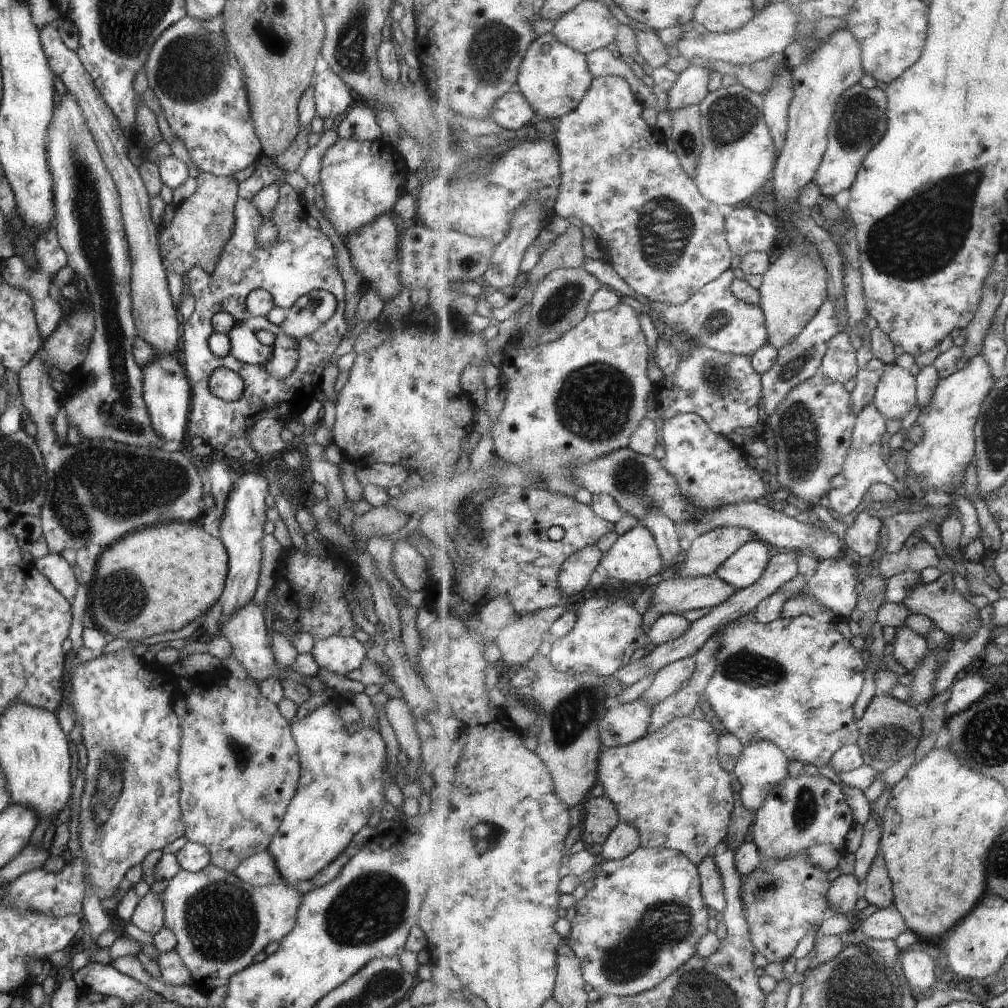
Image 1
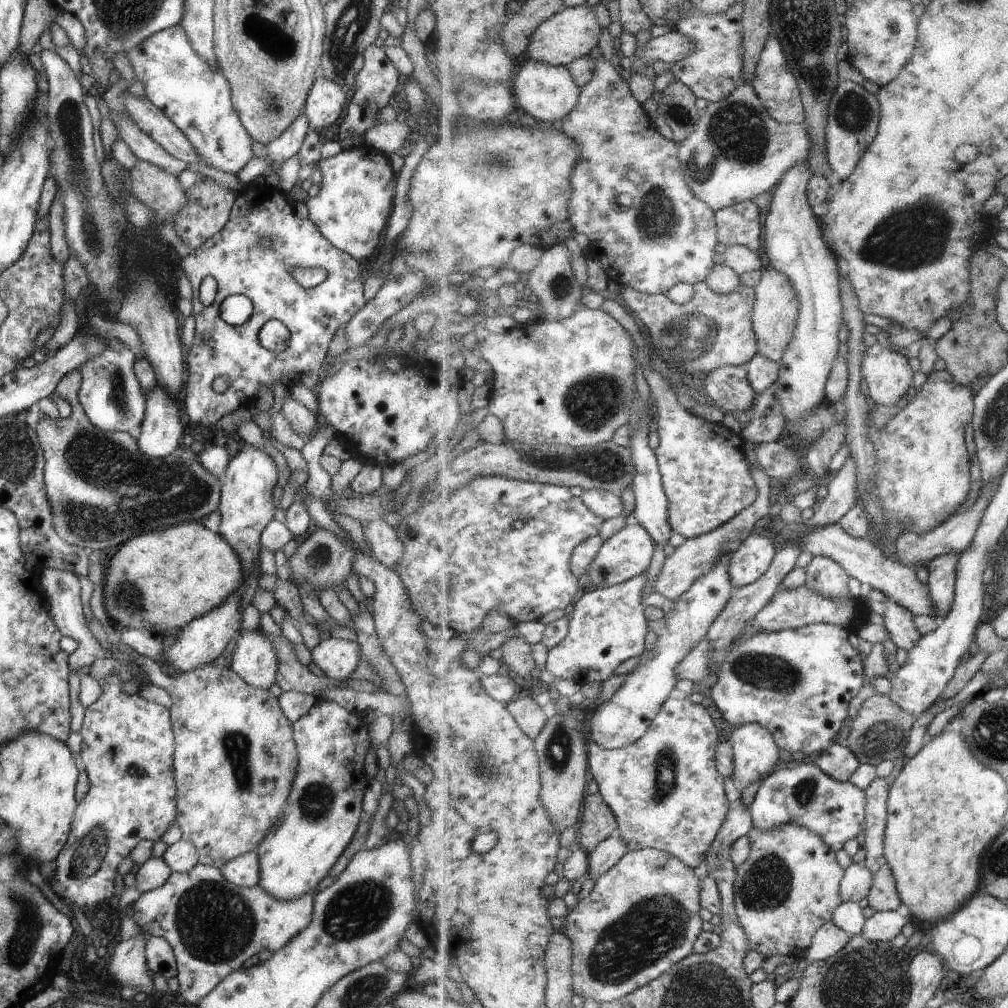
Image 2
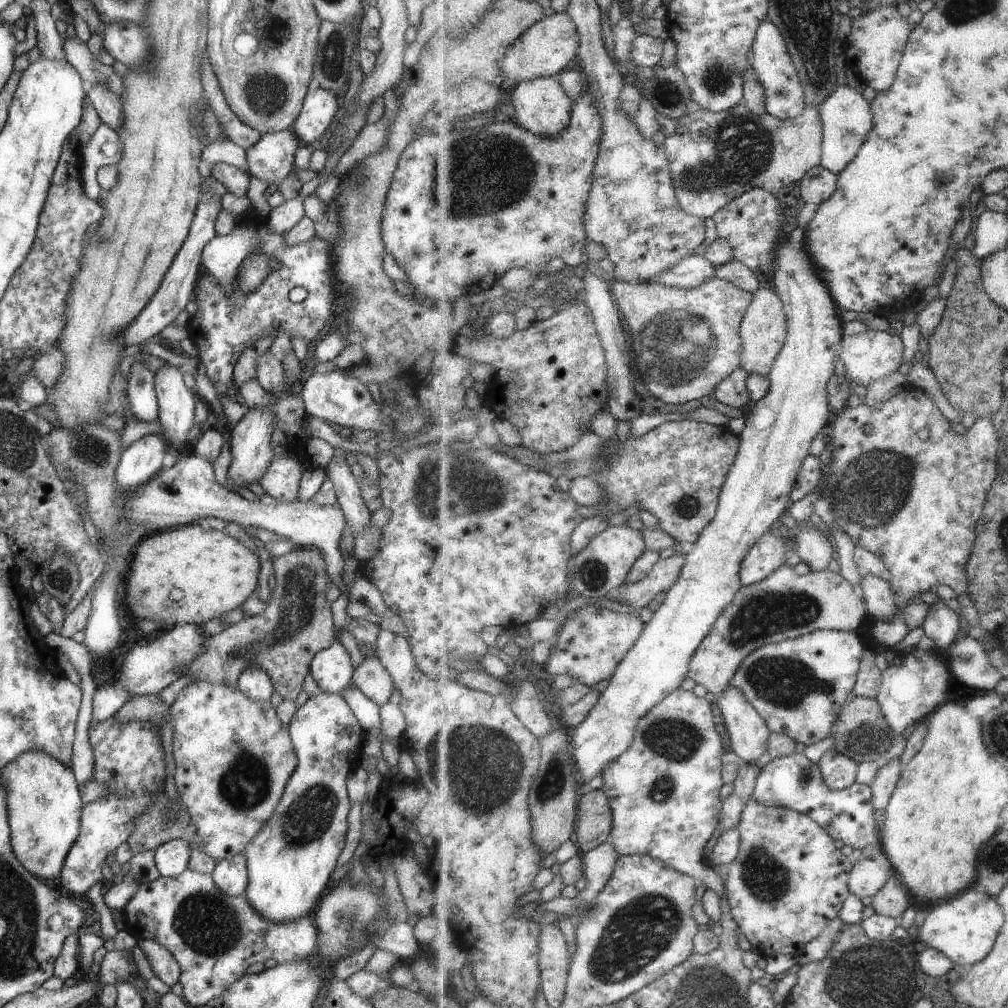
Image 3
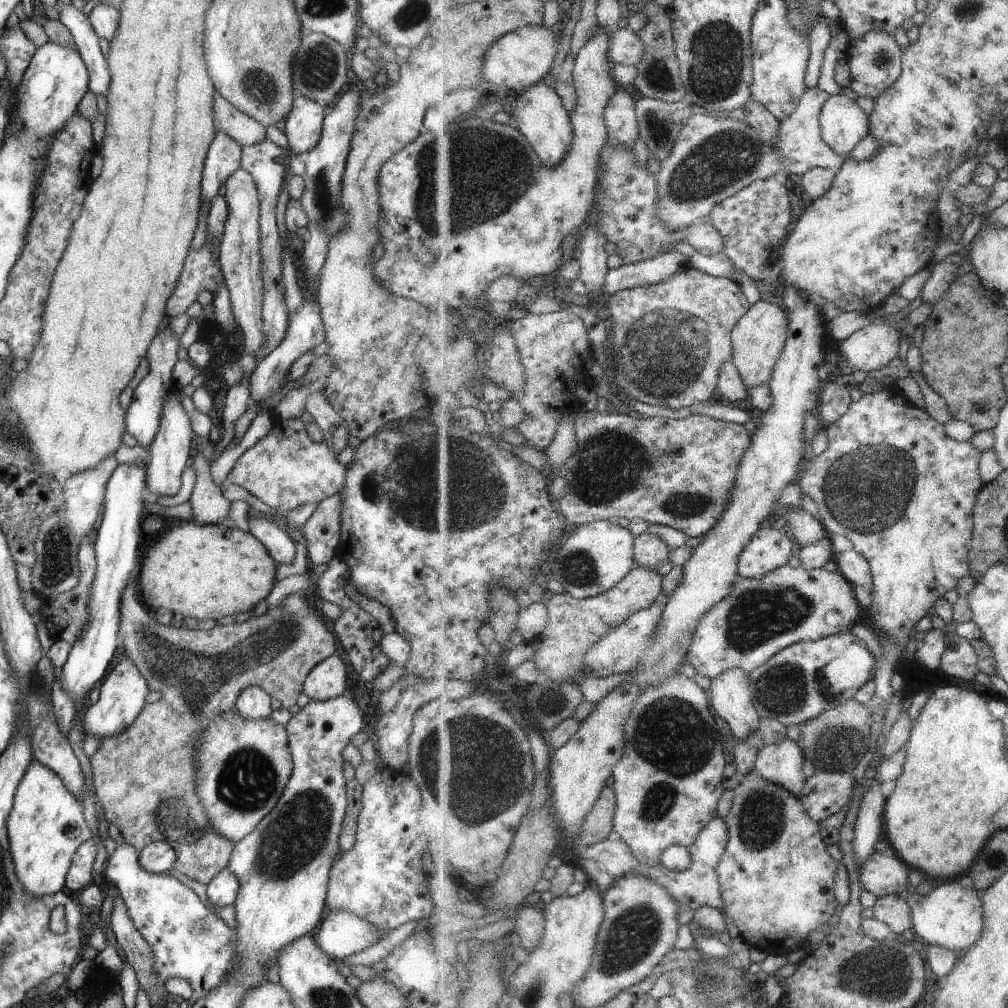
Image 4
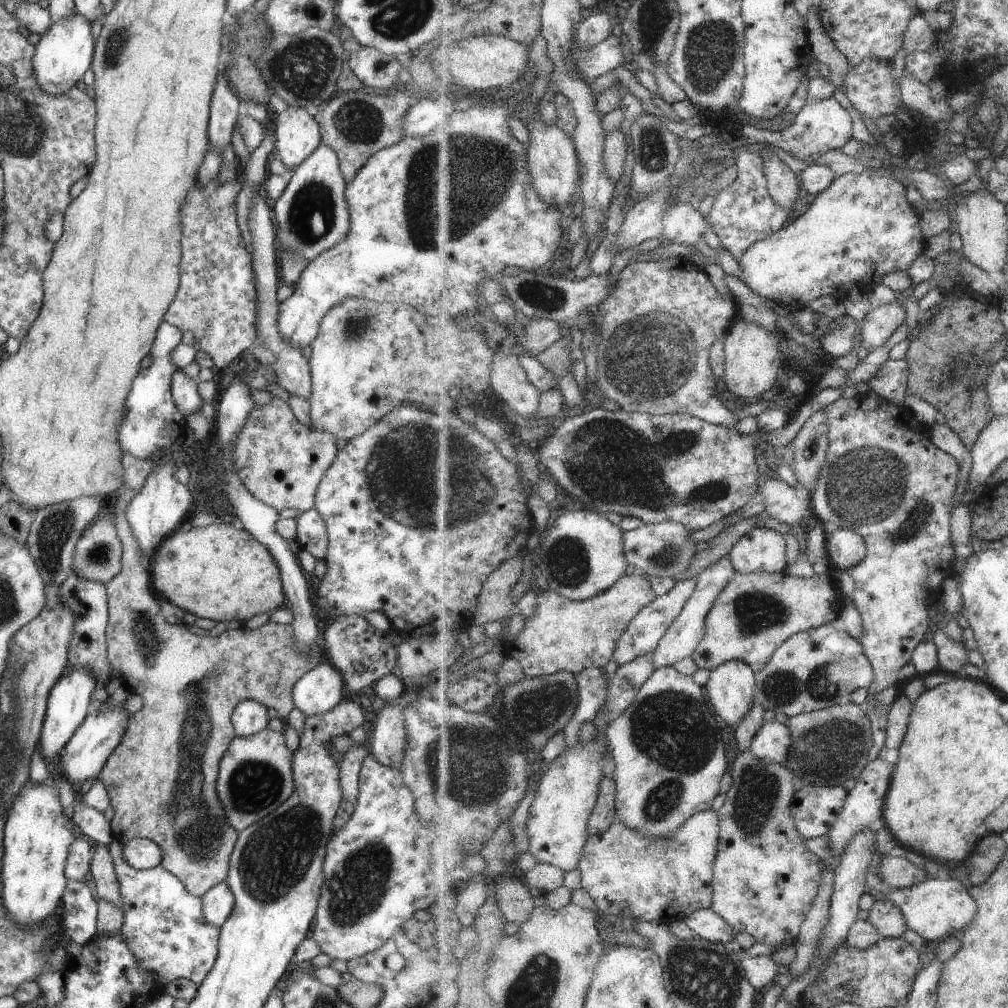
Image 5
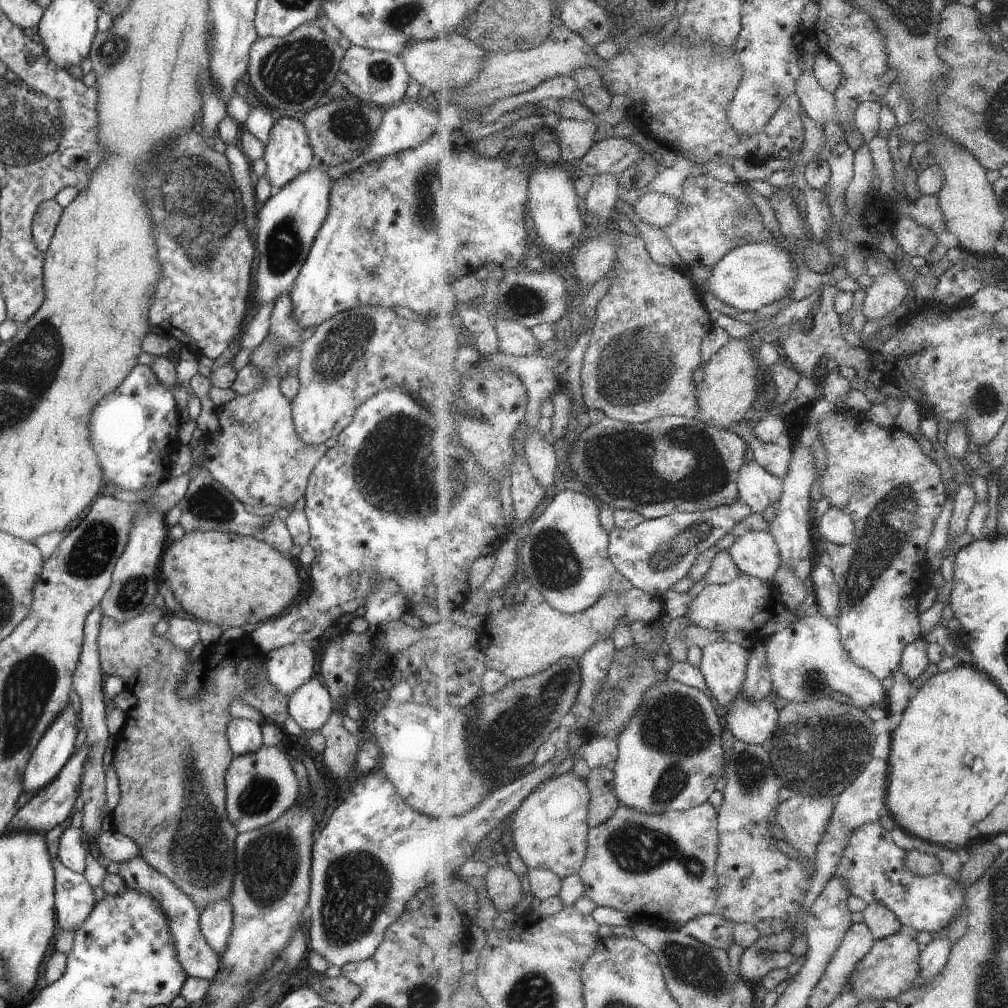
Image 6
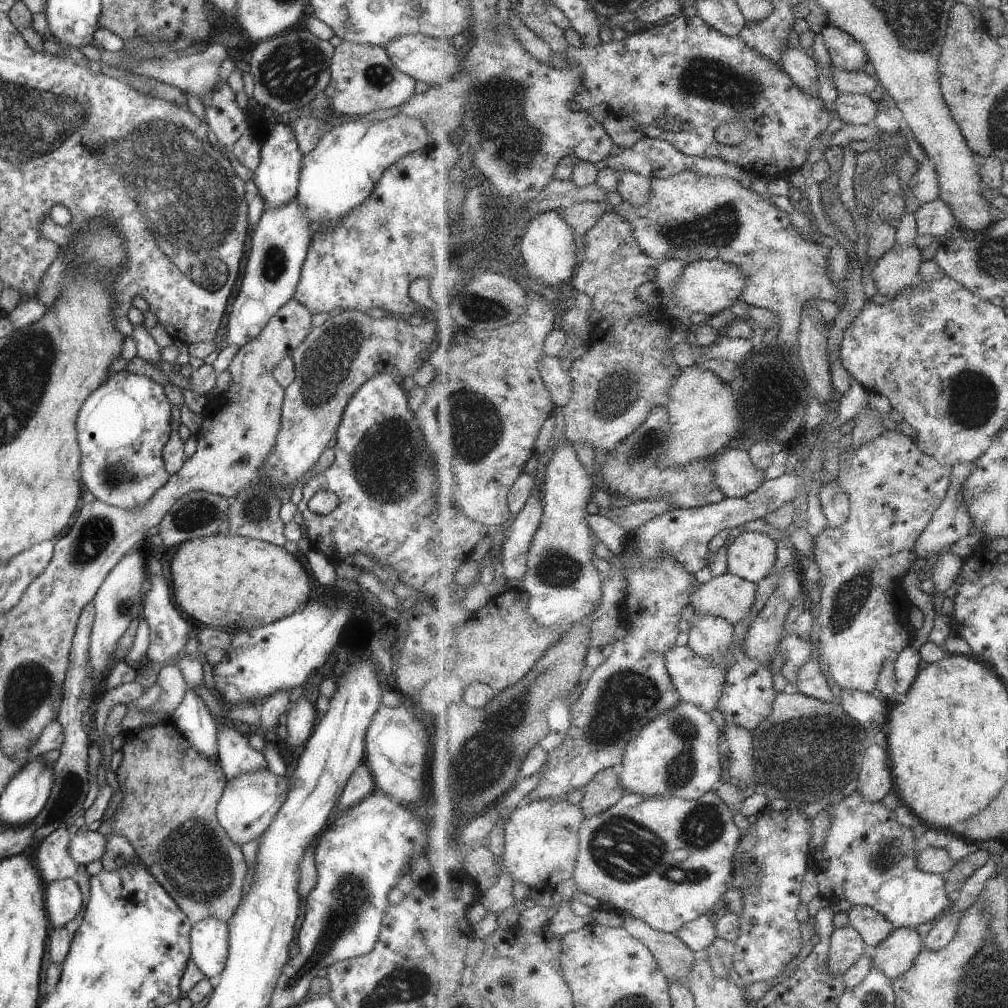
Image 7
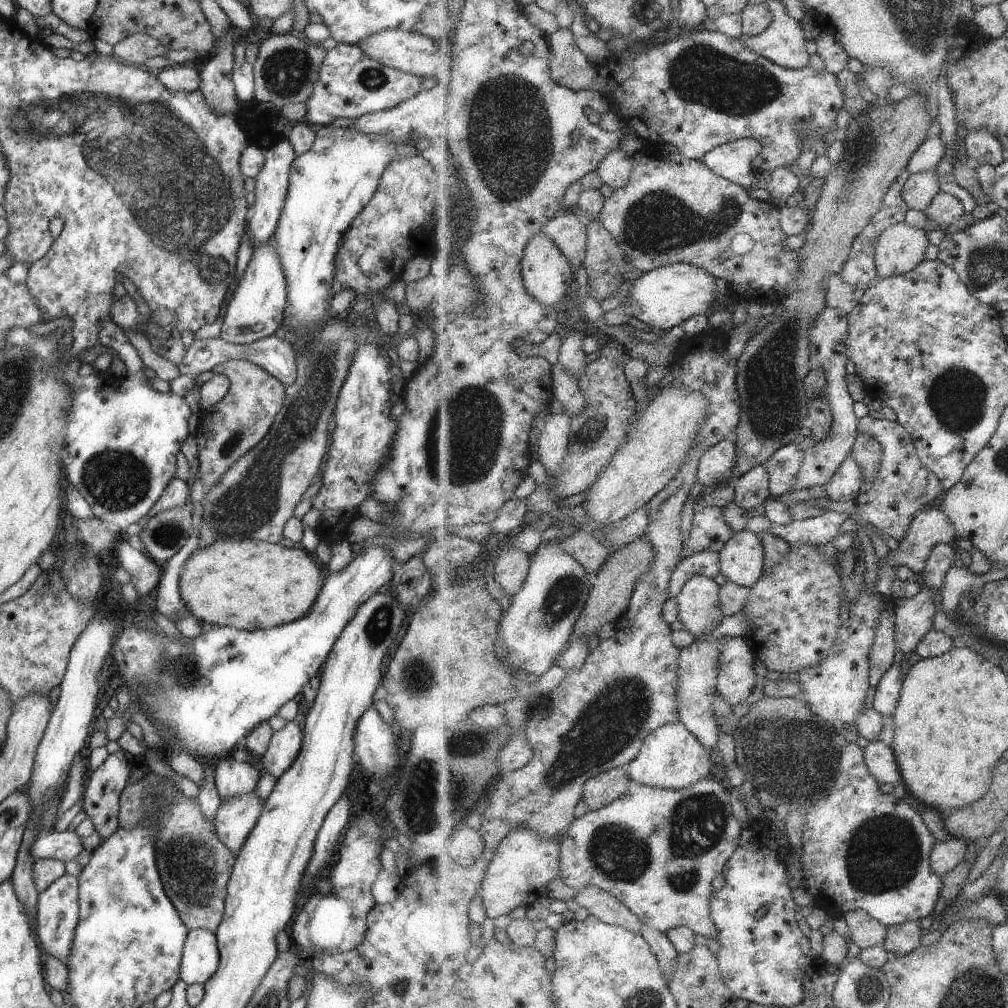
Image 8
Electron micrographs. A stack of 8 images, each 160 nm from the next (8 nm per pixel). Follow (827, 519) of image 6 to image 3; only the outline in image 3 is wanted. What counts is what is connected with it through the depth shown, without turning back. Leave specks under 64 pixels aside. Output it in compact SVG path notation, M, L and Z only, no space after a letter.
M865 572L861 576L859 590L870 616L884 623L892 623L898 618L898 604L894 590L883 578Z

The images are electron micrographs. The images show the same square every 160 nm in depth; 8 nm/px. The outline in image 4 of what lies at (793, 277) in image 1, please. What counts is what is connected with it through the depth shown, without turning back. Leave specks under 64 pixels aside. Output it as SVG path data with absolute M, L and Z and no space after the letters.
M762 298L741 318L732 332L733 362L747 388L767 385L788 341L788 315L780 301Z

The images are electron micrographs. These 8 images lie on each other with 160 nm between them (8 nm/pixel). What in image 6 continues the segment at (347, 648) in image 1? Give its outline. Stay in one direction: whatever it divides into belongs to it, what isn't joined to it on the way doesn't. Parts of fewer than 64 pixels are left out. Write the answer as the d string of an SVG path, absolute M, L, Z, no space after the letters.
M317 675L303 682L288 698L287 714L306 734L317 732L331 712L329 692Z

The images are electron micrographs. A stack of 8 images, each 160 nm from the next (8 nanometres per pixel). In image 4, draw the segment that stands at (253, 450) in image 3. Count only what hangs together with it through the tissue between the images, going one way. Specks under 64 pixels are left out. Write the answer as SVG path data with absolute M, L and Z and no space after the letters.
M315 294L305 295L303 306L299 306L293 314L288 316L287 330L282 341L269 354L266 354L250 374L248 382L248 403L263 404L265 400L273 396L286 382L285 377L289 372L293 361L309 351L313 346L324 341L324 326L319 314L319 307L316 303Z

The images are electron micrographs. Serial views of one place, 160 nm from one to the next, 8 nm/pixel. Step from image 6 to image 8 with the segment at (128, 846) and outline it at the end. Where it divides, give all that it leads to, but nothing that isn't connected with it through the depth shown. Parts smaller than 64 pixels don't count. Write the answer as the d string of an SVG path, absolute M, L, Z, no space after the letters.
M51 830L35 838L35 842L29 848L29 856L33 863L41 859L59 860L65 863L69 860L76 860L81 848L81 838L74 831L55 832Z

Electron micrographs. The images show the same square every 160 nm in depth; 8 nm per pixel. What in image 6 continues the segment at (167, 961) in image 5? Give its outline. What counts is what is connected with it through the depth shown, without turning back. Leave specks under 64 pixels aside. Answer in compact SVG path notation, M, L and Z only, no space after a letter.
M140 856L131 858L131 860L125 860L125 862L111 862L106 867L106 872L107 874L120 876L125 882L126 888L137 890L137 892L141 892L141 894L145 894L145 896L149 896L149 898L159 902L161 912L167 918L165 924L169 926L169 932L171 932L171 938L173 938L177 962L181 964L181 969L185 972L186 977L207 981L215 978L220 963L218 962L217 954L213 954L213 950L207 946L203 936L201 936L201 932L199 932L198 917L200 912L193 906L193 902L185 894L181 894L181 890L177 890L173 886L173 882L169 882L169 878L159 874L157 870L149 866Z

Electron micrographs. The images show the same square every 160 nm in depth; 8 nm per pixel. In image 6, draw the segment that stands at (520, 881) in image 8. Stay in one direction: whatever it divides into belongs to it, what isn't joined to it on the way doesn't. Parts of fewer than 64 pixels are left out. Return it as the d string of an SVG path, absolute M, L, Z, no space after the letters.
M560 771L521 804L510 820L510 842L527 869L551 870L562 880L578 875L587 857L590 801L586 780Z

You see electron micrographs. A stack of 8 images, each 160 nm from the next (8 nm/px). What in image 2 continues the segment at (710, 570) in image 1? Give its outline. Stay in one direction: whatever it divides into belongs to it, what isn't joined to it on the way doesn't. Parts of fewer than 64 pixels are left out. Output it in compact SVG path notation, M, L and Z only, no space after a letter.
M746 442L745 446L743 446L743 452L745 454L745 460L747 460L747 464L751 468L751 476L755 480L755 486L757 486L757 498L755 498L751 506L747 506L743 512L739 512L737 517L733 518L728 524L708 534L686 540L681 546L677 547L674 553L665 560L663 570L659 574L659 580L655 584L655 592L659 595L664 596L668 600L677 601L699 578L703 578L705 574L709 574L709 570L713 570L713 566L717 566L717 562L725 554L729 554L730 551L733 552L737 545L749 538L751 531L755 528L755 524L759 522L759 519L768 514L770 508L768 504L769 489L772 480L757 461L754 446L753 443Z

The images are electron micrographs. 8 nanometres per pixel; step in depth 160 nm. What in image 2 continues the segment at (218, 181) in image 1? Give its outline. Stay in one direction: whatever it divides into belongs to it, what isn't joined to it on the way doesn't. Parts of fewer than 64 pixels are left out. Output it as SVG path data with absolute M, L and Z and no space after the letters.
M203 178L201 182L185 190L185 206L175 214L172 222L179 240L189 249L197 249L197 246L201 246L227 223L236 196L237 194L227 190L225 186L219 186L211 178Z

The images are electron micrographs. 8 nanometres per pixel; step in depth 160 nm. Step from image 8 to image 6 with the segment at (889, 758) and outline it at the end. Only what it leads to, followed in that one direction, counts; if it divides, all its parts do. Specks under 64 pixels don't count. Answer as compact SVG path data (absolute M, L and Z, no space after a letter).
M873 759L865 768L865 772L857 778L857 781L837 798L832 821L817 850L817 871L813 876L813 880L809 882L809 892L807 892L809 898L805 900L807 909L819 898L831 878L835 877L835 870L837 870L837 866L839 866L839 862L843 858L843 852L845 852L845 848L849 844L847 840L851 840L851 836L853 836L851 832L855 832L855 828L859 830L863 824L877 822L881 815L887 811L886 802L889 782L890 765L887 760Z

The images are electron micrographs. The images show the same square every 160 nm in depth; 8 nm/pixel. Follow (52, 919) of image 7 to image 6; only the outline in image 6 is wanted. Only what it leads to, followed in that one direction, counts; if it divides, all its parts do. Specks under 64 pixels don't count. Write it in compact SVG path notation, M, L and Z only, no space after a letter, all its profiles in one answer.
M66 824L56 825L44 835L53 870L53 898L57 928L79 928L93 909L94 896L85 877L70 872L57 858L58 837Z

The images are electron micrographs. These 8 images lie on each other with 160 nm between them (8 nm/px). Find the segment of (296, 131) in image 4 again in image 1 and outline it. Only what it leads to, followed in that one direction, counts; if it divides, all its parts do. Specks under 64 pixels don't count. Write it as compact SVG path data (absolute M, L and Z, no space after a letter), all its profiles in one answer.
M329 68L314 76L312 86L316 114L322 119L334 119L351 102L351 88Z

